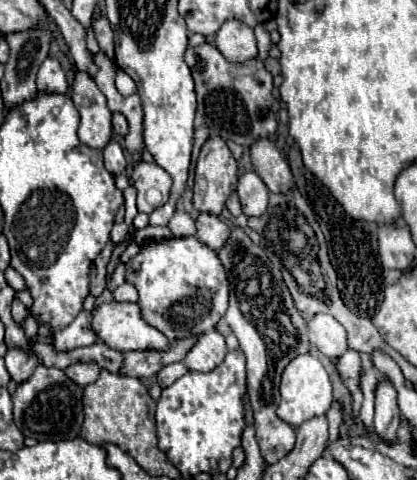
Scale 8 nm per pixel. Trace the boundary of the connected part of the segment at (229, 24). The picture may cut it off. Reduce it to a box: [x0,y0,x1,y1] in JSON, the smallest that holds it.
[216,20,258,62]

